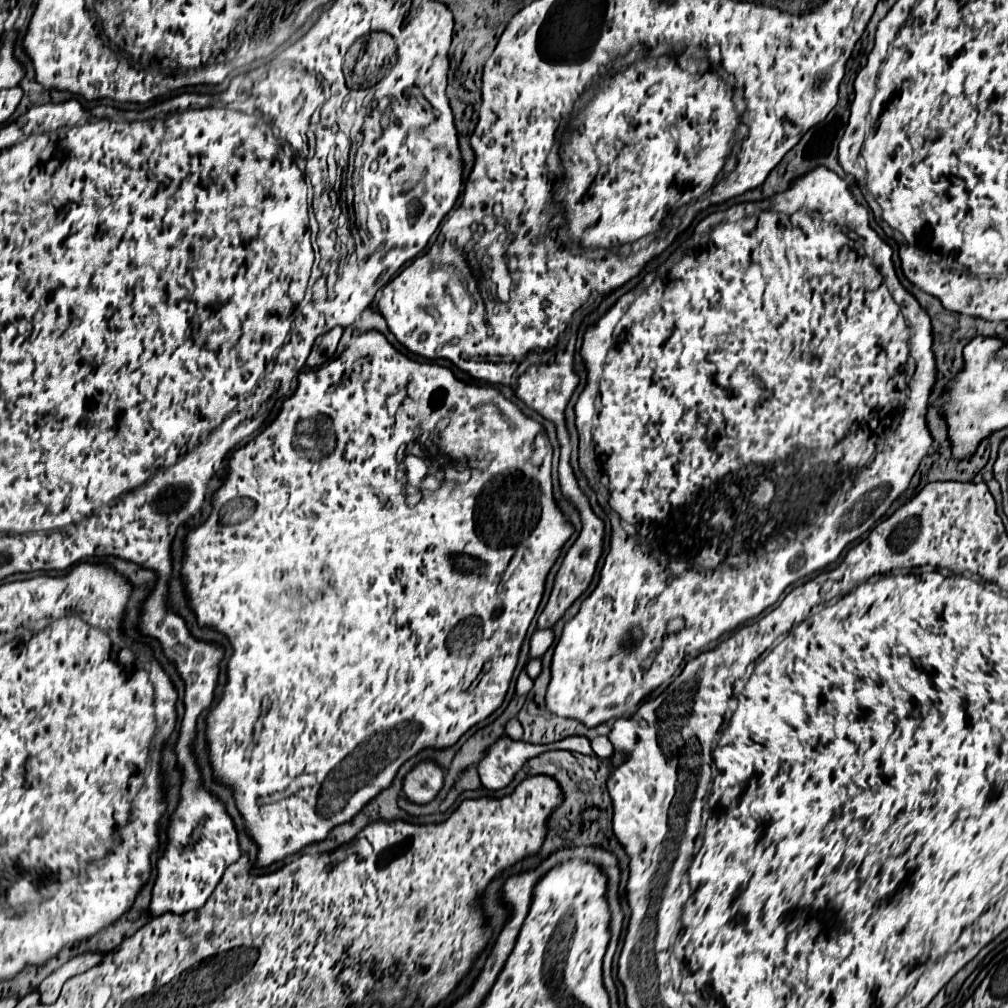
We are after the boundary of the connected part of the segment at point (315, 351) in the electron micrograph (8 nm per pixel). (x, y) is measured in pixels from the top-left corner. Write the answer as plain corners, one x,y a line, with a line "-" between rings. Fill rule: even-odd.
336,326
330,332
322,334
322,338
316,338
306,364
310,368
316,368
316,366
322,366
322,364
330,362
332,356
334,356
334,352
336,352
336,346
340,342
340,336
342,336
342,328

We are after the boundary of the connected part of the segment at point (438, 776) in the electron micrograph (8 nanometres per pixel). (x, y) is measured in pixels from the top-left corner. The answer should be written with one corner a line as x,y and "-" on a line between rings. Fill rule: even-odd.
420,762
406,778
404,778
404,796
412,804
428,804
432,802
444,784
444,772
434,762

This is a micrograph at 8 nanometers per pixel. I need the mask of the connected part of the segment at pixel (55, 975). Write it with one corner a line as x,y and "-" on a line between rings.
66,962
64,966
60,966
58,970
54,970
48,978
45,978
38,988
40,992
40,998
44,1004
50,1004
50,1002
55,1002
60,992
64,982
70,978
70,972
76,974
76,964
70,964

